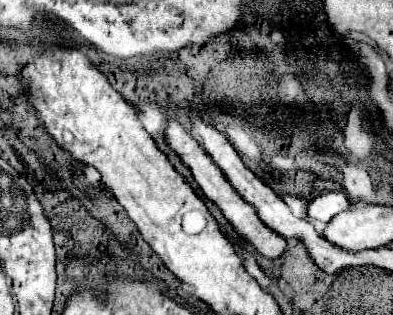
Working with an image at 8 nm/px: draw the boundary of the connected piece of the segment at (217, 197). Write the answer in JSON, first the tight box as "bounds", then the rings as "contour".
{"bounds":[164,119,288,259],"contour":[[[172,119],[172,121],[168,123],[166,133],[164,133],[164,139],[166,139],[166,145],[168,145],[168,147],[180,157],[180,161],[190,169],[190,173],[192,173],[194,181],[198,183],[202,195],[204,195],[208,201],[212,201],[212,203],[222,211],[222,215],[228,219],[228,223],[232,225],[232,229],[234,229],[246,243],[250,243],[260,255],[264,255],[264,257],[268,257],[268,259],[278,259],[278,257],[282,257],[282,255],[286,253],[286,247],[288,247],[286,239],[280,237],[280,235],[276,235],[272,229],[268,229],[268,227],[258,219],[254,207],[252,207],[250,203],[246,203],[246,201],[232,189],[232,185],[226,181],[224,173],[212,163],[212,159],[210,159],[210,157],[206,155],[206,151],[198,145],[198,141],[196,141],[176,119]]]}

